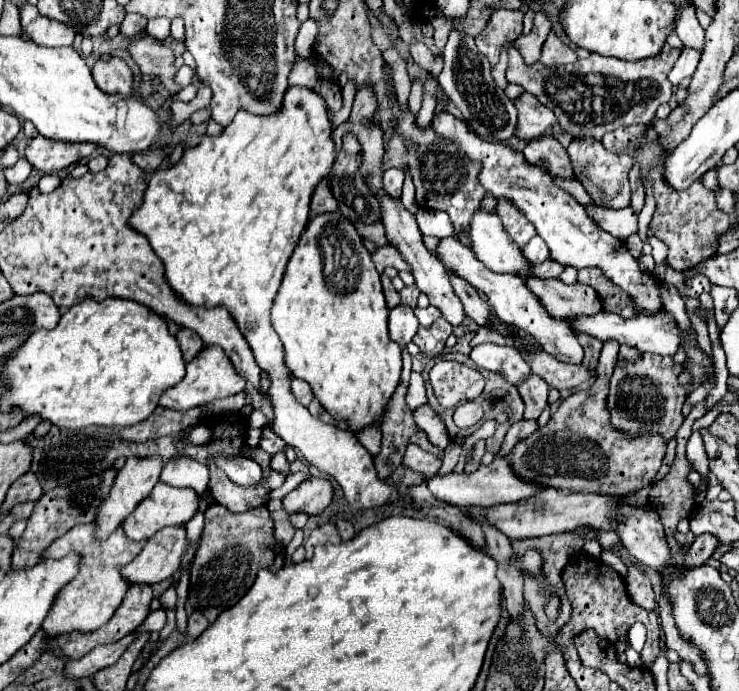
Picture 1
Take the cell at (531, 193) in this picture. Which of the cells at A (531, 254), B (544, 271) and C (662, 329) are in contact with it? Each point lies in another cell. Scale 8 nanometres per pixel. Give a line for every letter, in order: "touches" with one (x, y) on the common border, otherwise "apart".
A: touches (545, 244)
B: touches (556, 262)
C: touches (650, 316)

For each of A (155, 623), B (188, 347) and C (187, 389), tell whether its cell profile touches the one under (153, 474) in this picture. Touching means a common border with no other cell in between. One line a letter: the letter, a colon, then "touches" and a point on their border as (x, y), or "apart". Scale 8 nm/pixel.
A: apart
B: apart
C: apart

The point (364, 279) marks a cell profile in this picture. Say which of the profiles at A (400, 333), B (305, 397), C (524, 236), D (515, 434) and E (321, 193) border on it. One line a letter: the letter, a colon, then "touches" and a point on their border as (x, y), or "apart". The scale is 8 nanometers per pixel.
A: touches (389, 329)
B: touches (307, 383)
C: apart
D: apart
E: touches (322, 213)

